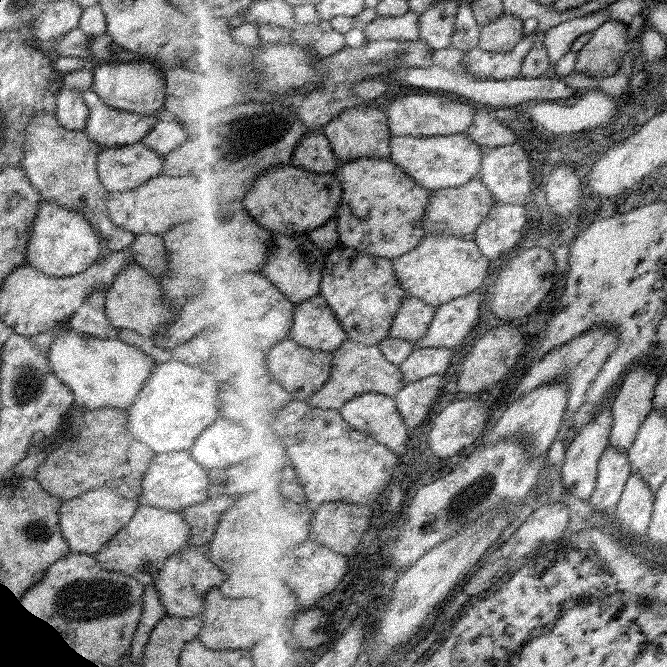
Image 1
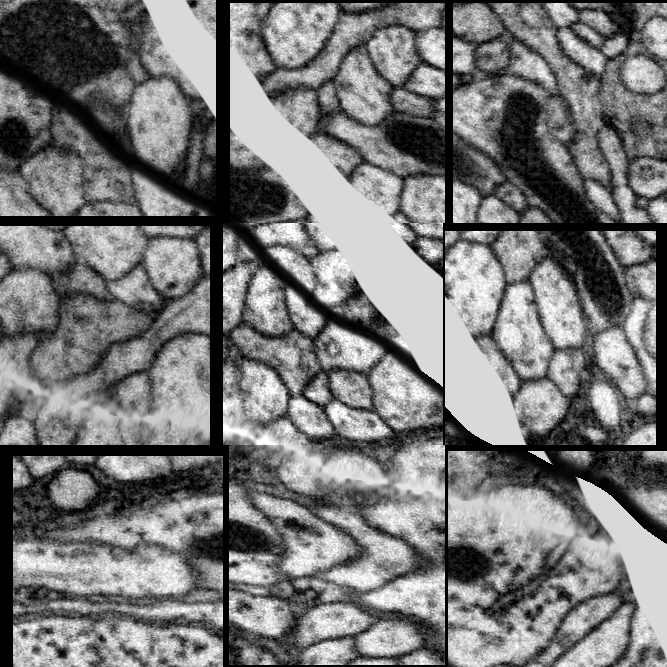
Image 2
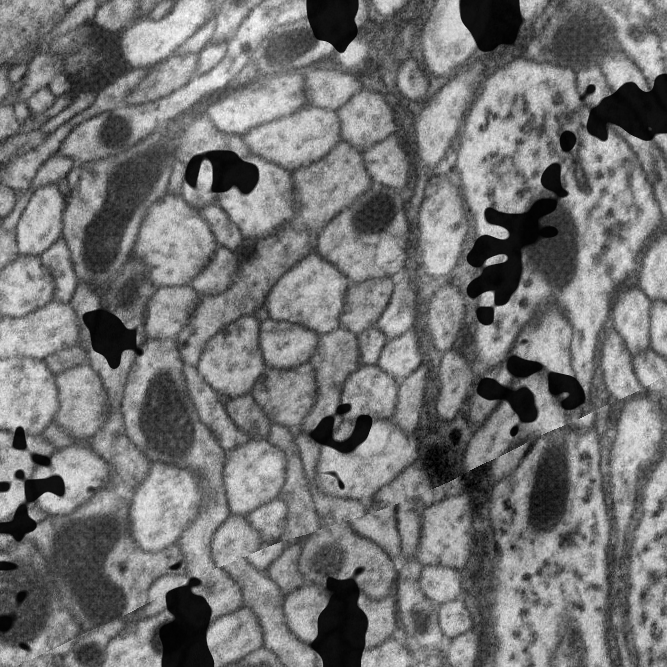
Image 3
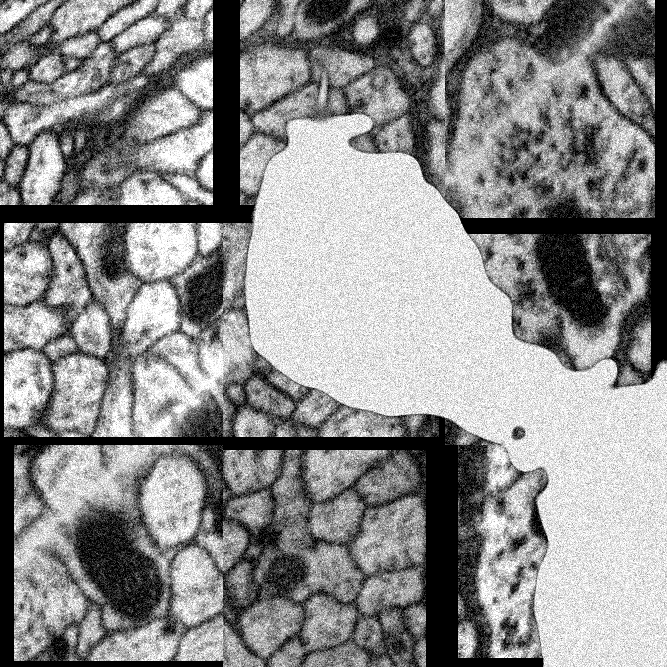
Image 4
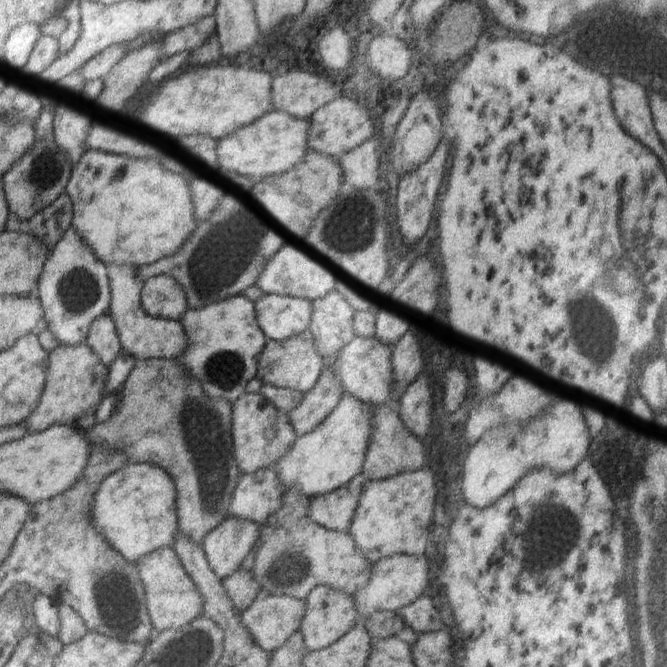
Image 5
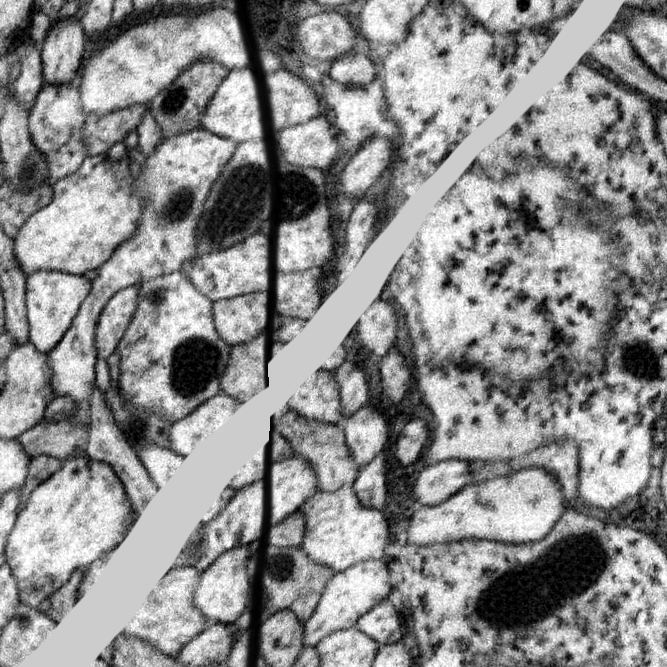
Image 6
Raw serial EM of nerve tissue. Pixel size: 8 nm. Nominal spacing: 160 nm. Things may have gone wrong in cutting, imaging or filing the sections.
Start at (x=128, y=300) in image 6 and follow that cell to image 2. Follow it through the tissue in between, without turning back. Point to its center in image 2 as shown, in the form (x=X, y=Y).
(x=374, y=192)

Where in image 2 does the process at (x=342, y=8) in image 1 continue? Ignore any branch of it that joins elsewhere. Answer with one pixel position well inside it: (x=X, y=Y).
(x=647, y=178)

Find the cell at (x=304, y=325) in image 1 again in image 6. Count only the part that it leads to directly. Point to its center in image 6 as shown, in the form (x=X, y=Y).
(x=239, y=320)

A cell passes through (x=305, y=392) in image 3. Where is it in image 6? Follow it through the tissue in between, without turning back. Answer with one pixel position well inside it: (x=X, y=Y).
(x=256, y=376)

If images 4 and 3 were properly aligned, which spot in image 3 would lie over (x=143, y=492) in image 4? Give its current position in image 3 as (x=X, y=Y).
(x=110, y=512)

